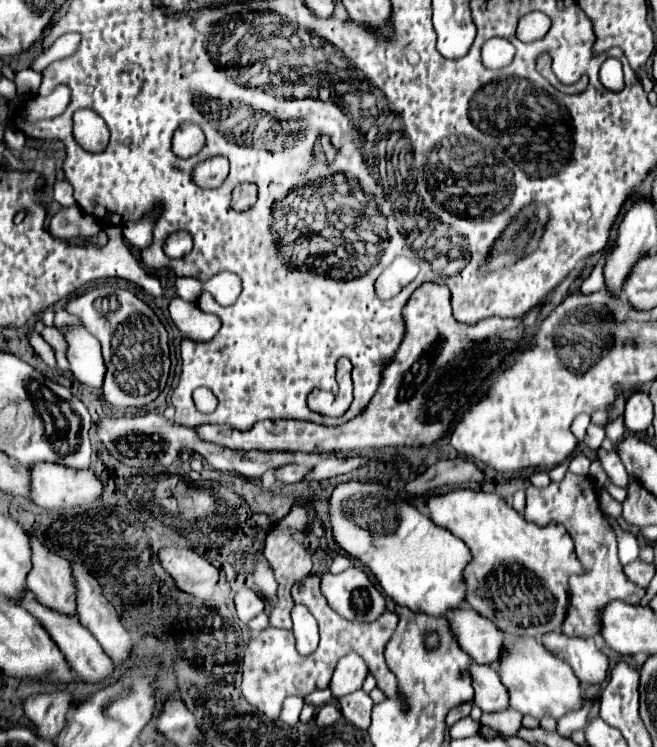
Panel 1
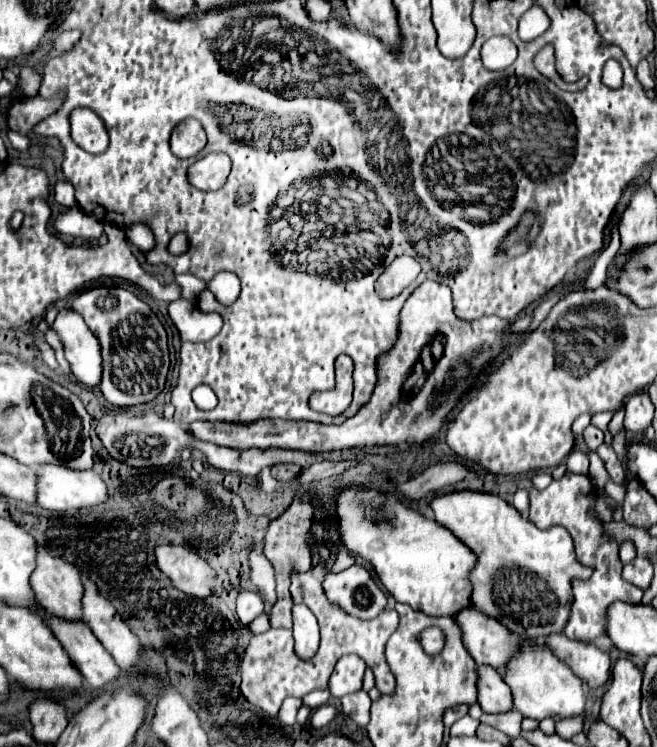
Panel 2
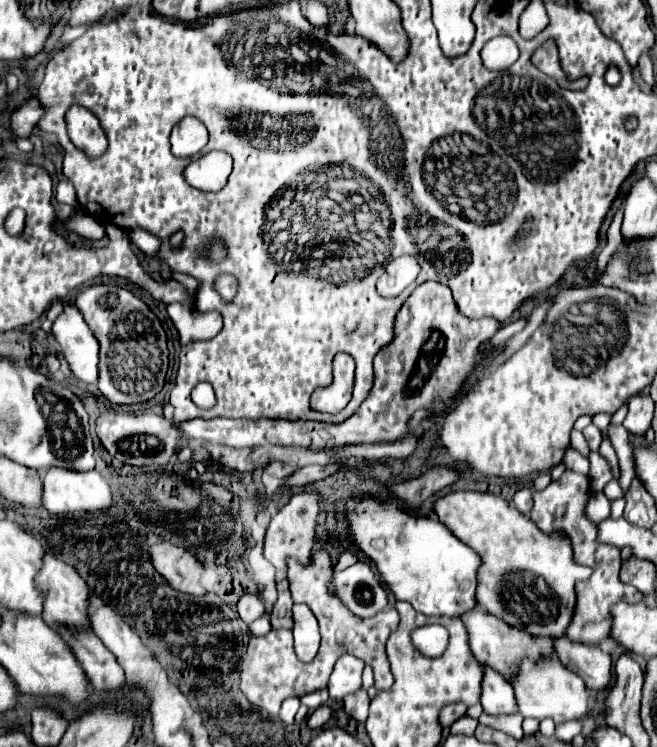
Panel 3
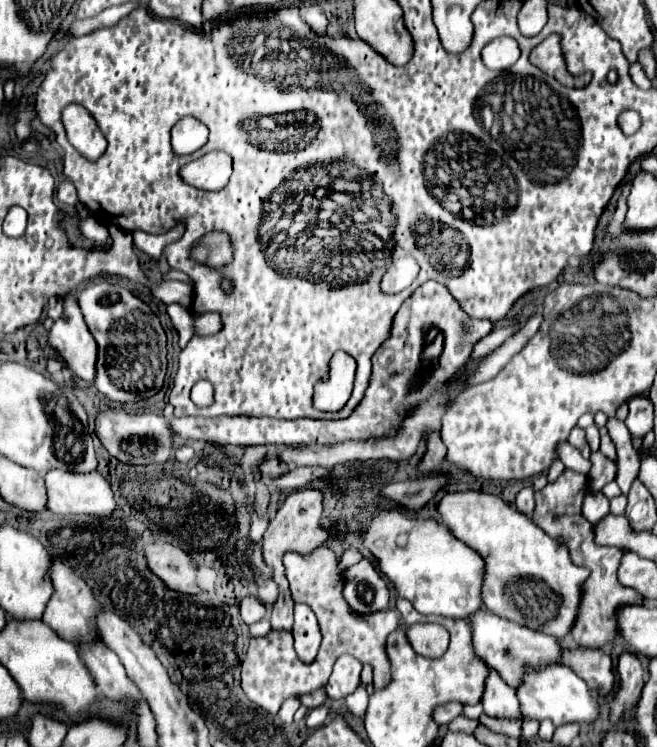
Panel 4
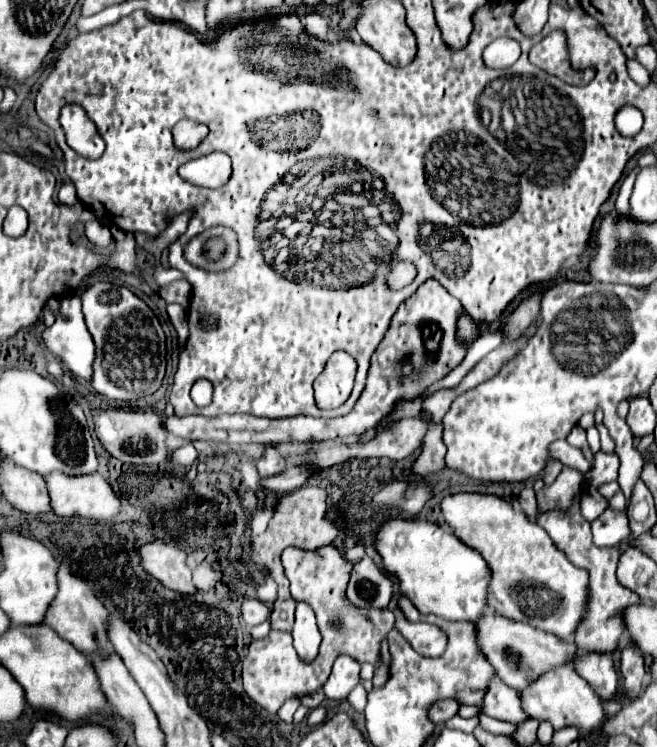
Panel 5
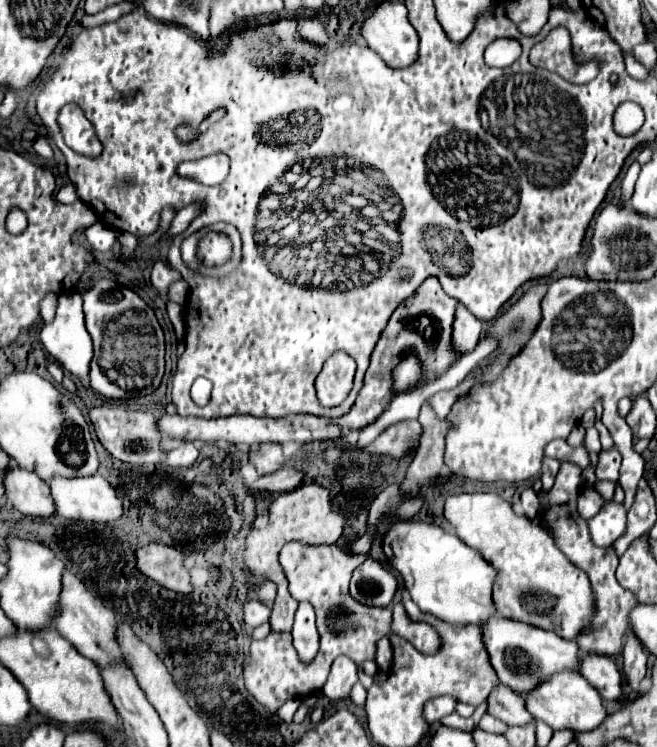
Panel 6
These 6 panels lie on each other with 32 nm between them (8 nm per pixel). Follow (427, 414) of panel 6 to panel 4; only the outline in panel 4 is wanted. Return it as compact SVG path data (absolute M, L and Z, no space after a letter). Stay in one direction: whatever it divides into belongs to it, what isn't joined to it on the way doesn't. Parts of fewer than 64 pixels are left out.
M434 430L426 438L426 452L424 452L422 460L418 462L418 470L422 474L432 474L432 472L440 470L444 456L446 456L446 448L440 440L440 430Z

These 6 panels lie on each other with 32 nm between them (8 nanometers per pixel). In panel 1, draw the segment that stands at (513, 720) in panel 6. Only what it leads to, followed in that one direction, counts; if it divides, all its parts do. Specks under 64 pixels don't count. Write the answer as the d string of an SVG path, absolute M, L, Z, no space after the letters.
M472 664L470 674L474 680L474 690L476 690L474 704L480 706L482 712L500 712L510 708L508 690L500 682L500 676L492 666Z

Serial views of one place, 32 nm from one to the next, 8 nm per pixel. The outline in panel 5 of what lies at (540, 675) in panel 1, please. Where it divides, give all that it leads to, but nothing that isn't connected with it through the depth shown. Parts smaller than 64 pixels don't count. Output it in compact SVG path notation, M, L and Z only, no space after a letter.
M572 665L562 666L560 670L552 670L544 676L540 676L536 682L532 682L526 690L520 692L524 710L534 720L546 720L554 726L554 730L564 726L574 726L578 730L594 730L602 718L604 708L600 702L600 696L588 686L588 682L581 678Z

